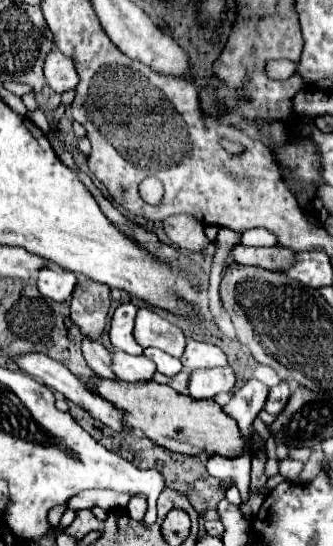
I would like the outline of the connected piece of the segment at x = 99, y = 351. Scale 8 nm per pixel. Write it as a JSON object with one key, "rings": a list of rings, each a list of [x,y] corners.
{"rings":[[[83,341],[83,355],[89,363],[89,367],[95,371],[97,377],[101,379],[111,379],[115,381],[115,373],[111,373],[111,353],[99,343],[99,341]]]}

